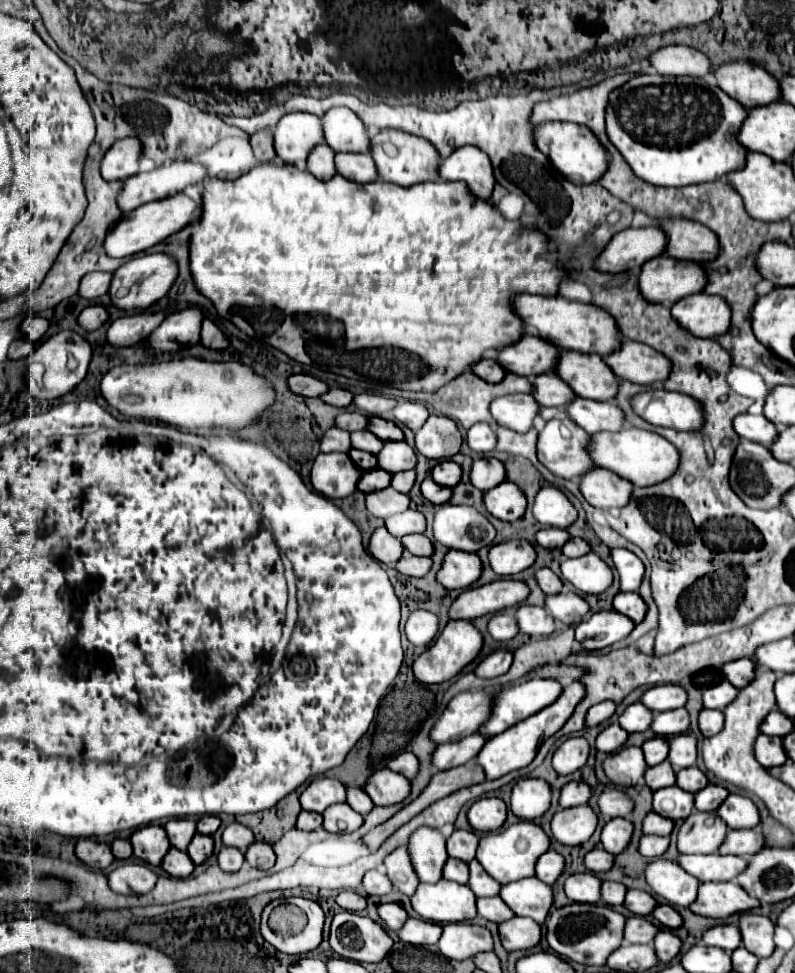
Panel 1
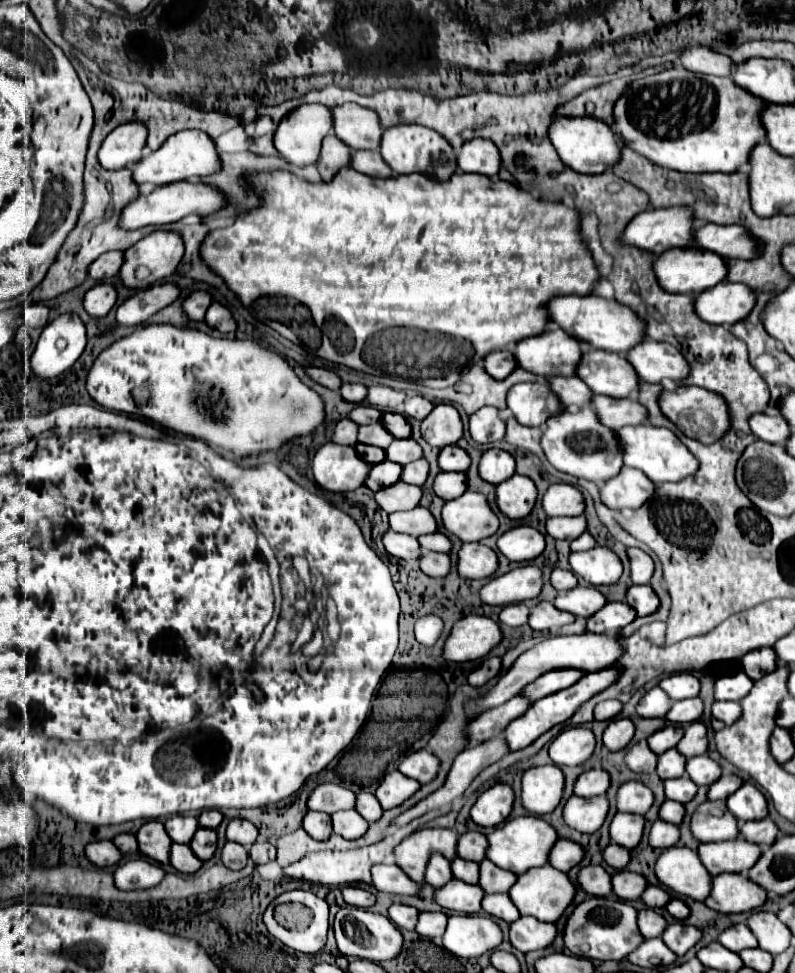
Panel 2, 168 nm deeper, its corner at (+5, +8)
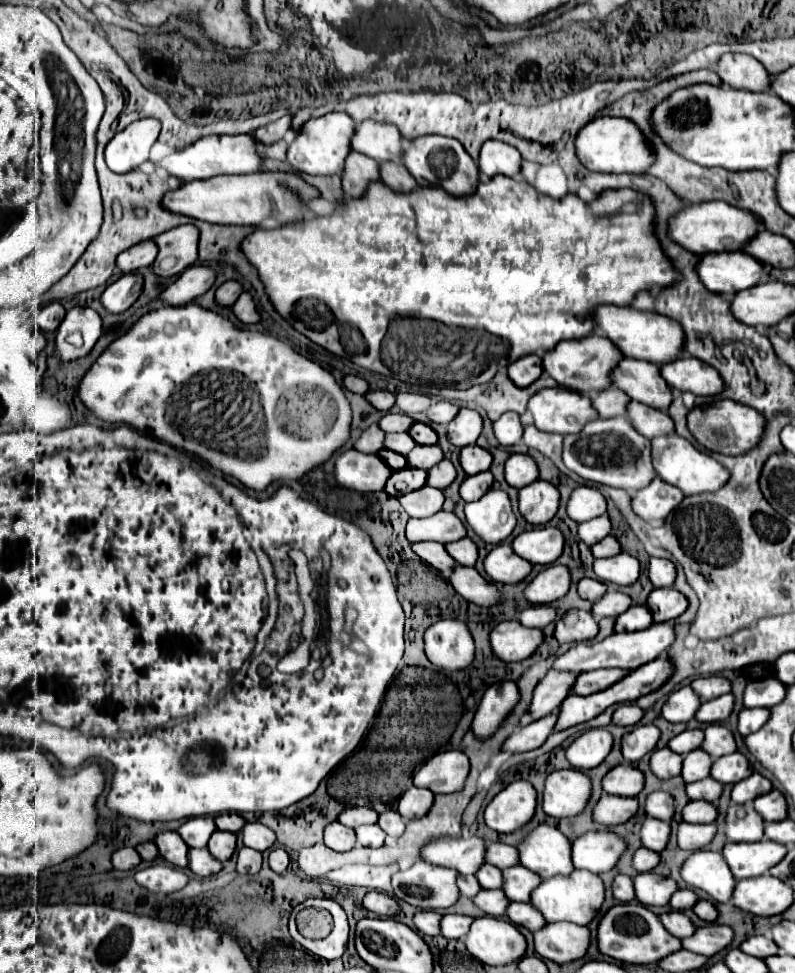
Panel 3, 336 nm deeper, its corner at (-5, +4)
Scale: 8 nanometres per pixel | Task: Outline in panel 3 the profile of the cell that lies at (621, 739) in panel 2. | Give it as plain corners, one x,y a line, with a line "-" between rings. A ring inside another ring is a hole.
640,725
634,727
630,733
622,737
622,755
626,763
640,761
648,751
654,749
656,741
660,739
660,731
654,725

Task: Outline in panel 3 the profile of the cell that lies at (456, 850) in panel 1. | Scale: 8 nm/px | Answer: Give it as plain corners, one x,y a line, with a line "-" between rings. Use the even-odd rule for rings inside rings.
486,843
486,861
498,869
506,869
516,863
516,849
506,843

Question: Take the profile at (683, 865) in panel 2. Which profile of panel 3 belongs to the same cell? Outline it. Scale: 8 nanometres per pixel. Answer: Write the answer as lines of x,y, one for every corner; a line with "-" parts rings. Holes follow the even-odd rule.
694,851
682,865
680,877
692,887
704,891
714,903
728,903
736,879
720,853

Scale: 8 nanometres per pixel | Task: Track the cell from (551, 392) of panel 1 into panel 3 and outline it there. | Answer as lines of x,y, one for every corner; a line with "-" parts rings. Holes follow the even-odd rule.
604,389
598,393
592,393
592,407
598,411
602,419
624,415
624,403
628,403
628,395
620,393
618,389

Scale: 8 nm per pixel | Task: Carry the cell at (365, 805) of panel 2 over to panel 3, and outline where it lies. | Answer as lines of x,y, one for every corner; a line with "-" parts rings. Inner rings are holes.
386,809
378,815
378,825
392,839
400,837
400,833
404,831
404,819
400,817
398,811
392,811
392,809

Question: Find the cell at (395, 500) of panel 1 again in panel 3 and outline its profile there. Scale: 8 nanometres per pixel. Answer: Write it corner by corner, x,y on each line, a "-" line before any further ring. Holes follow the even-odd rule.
424,485
412,493
402,495
398,501
410,517
430,517
442,509
444,495
440,489

